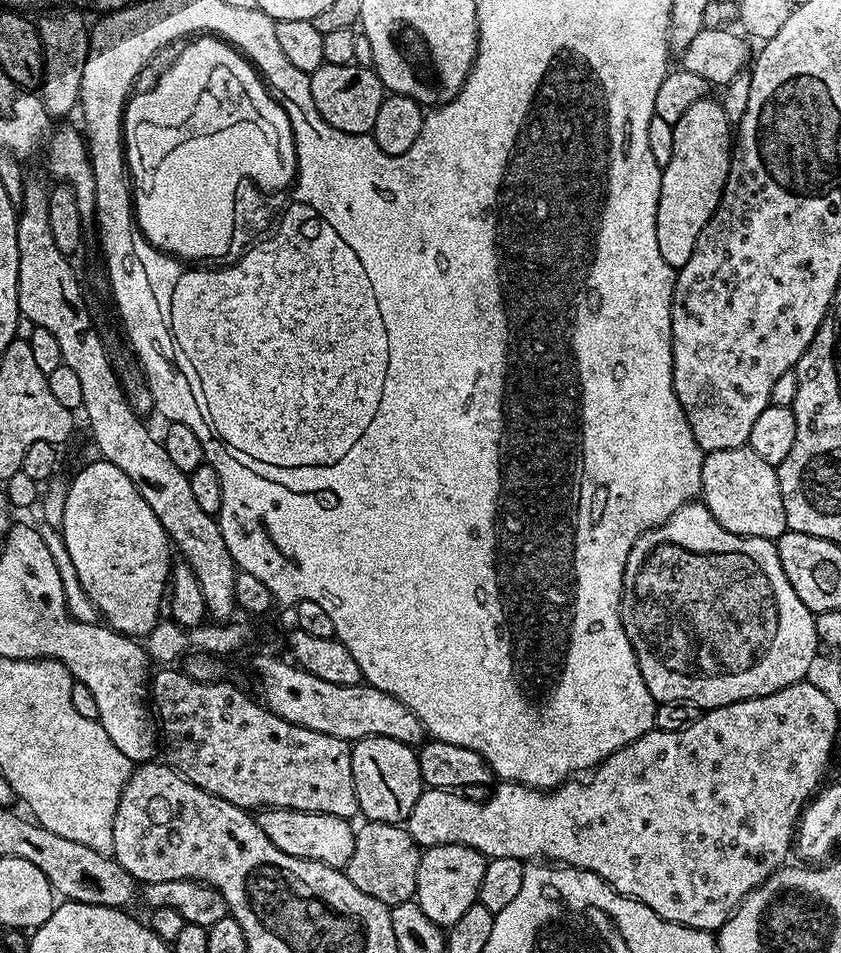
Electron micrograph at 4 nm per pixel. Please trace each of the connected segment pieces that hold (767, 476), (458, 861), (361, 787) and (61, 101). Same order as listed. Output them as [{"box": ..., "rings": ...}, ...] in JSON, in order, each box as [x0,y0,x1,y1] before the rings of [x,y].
[{"box":[700,445,787,540],"rings":[[[747,445],[705,453],[700,485],[703,503],[719,525],[730,533],[775,540],[787,531],[775,465],[763,461]]]},{"box":[415,844,488,930],"rings":[[[436,844],[420,853],[415,902],[422,906],[426,918],[447,930],[472,904],[477,903],[482,886],[482,874],[486,874],[488,860],[478,850],[465,844]]]},{"box":[351,736,422,825],"rings":[[[371,736],[355,741],[351,749],[352,781],[356,791],[356,802],[362,816],[364,812],[363,819],[365,821],[377,820],[383,824],[403,825],[414,810],[414,802],[418,802],[422,791],[417,749],[411,744],[403,744],[394,738],[382,738],[381,736]]]},{"box":[38,11,90,118],"rings":[[[49,11],[38,20],[40,41],[44,47],[44,80],[38,89],[38,95],[44,101],[46,110],[53,118],[64,118],[71,108],[80,102],[82,90],[82,70],[86,70],[88,42],[90,39],[89,21],[84,21],[80,12]]]}]

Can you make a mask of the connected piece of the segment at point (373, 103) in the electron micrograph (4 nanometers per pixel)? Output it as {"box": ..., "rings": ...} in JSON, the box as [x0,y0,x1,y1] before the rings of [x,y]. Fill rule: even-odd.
{"box":[310,63,386,136],"rings":[[[356,63],[346,66],[323,64],[310,75],[310,94],[314,94],[314,106],[318,114],[322,114],[326,122],[330,122],[330,126],[355,136],[367,136],[371,133],[374,121],[378,118],[378,109],[386,95],[384,84],[375,70]]]}

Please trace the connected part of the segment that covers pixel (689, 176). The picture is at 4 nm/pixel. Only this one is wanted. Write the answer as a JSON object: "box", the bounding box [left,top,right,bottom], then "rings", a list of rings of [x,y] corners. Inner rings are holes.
{"box":[656,99,734,270],"rings":[[[712,99],[694,102],[694,106],[672,125],[674,154],[660,174],[656,215],[658,250],[673,270],[690,262],[690,254],[694,254],[694,246],[698,246],[698,234],[702,234],[702,226],[716,213],[728,173],[732,171],[734,126],[726,118],[723,103]]]}

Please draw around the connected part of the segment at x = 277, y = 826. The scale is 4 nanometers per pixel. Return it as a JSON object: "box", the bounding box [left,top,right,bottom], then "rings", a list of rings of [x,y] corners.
{"box":[255,808,356,869],"rings":[[[265,808],[255,817],[255,821],[262,834],[266,834],[266,838],[270,838],[278,850],[286,850],[286,854],[303,860],[317,860],[331,868],[343,869],[350,854],[354,854],[356,833],[345,817],[293,808]]]}

